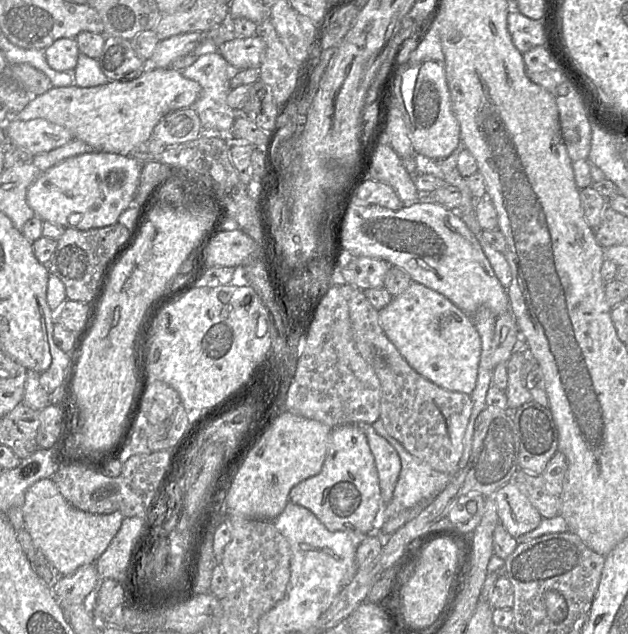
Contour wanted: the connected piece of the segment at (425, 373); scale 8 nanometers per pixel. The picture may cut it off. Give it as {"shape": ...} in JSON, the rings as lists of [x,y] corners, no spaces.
{"shape":[[[412,281],[402,294],[392,297],[391,302],[379,311],[379,323],[388,339],[416,372],[441,388],[471,395],[477,383],[481,356],[481,338],[471,316],[442,294]]]}

